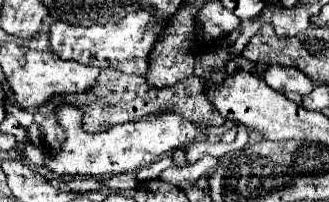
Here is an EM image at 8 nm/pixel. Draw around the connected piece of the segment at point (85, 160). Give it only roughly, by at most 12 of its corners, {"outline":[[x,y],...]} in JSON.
{"outline":[[79,108],[54,115],[68,137],[44,165],[58,175],[142,169],[210,129],[176,111],[92,135]]}

